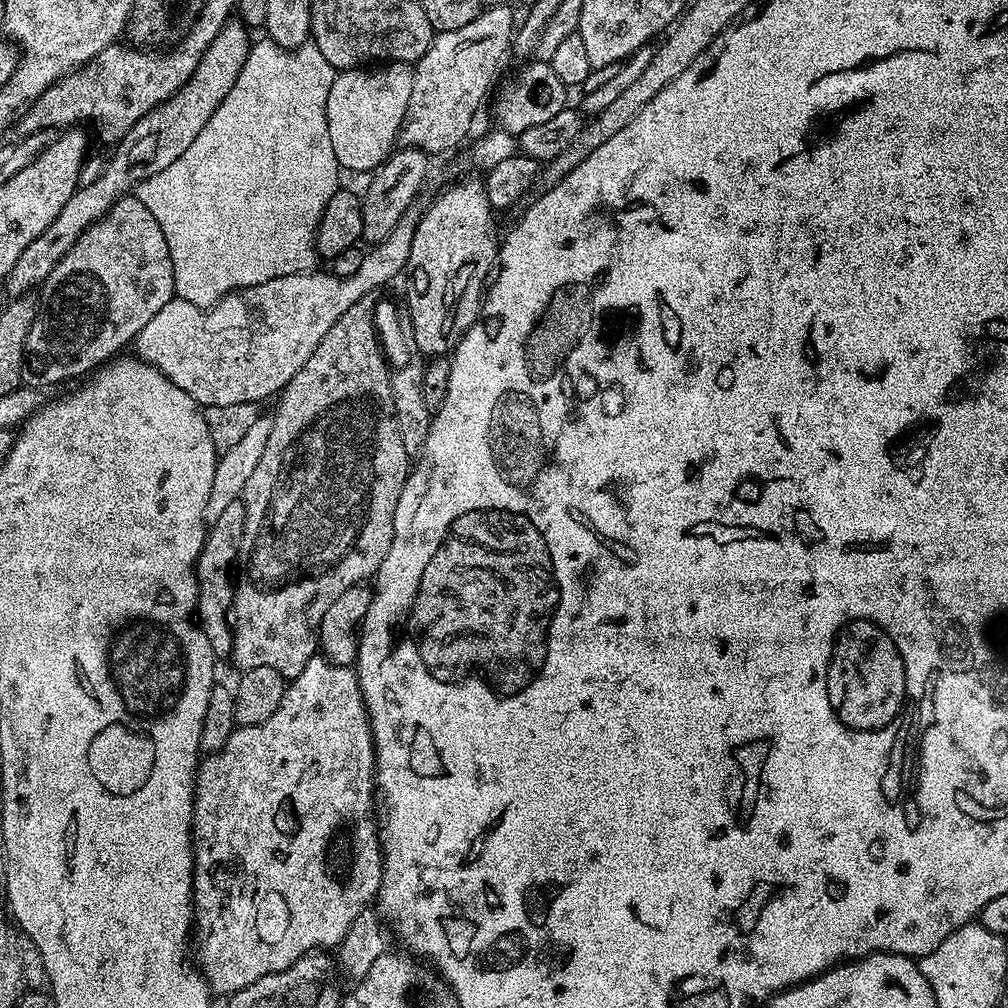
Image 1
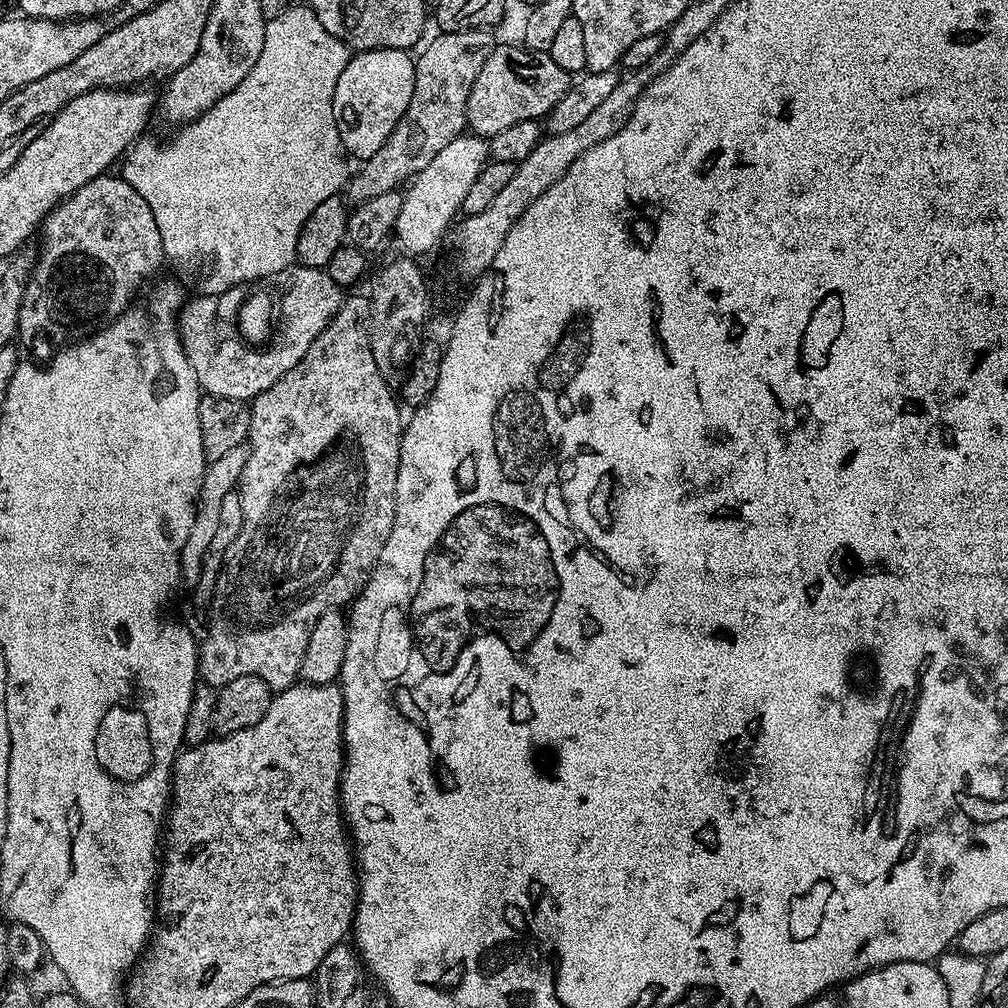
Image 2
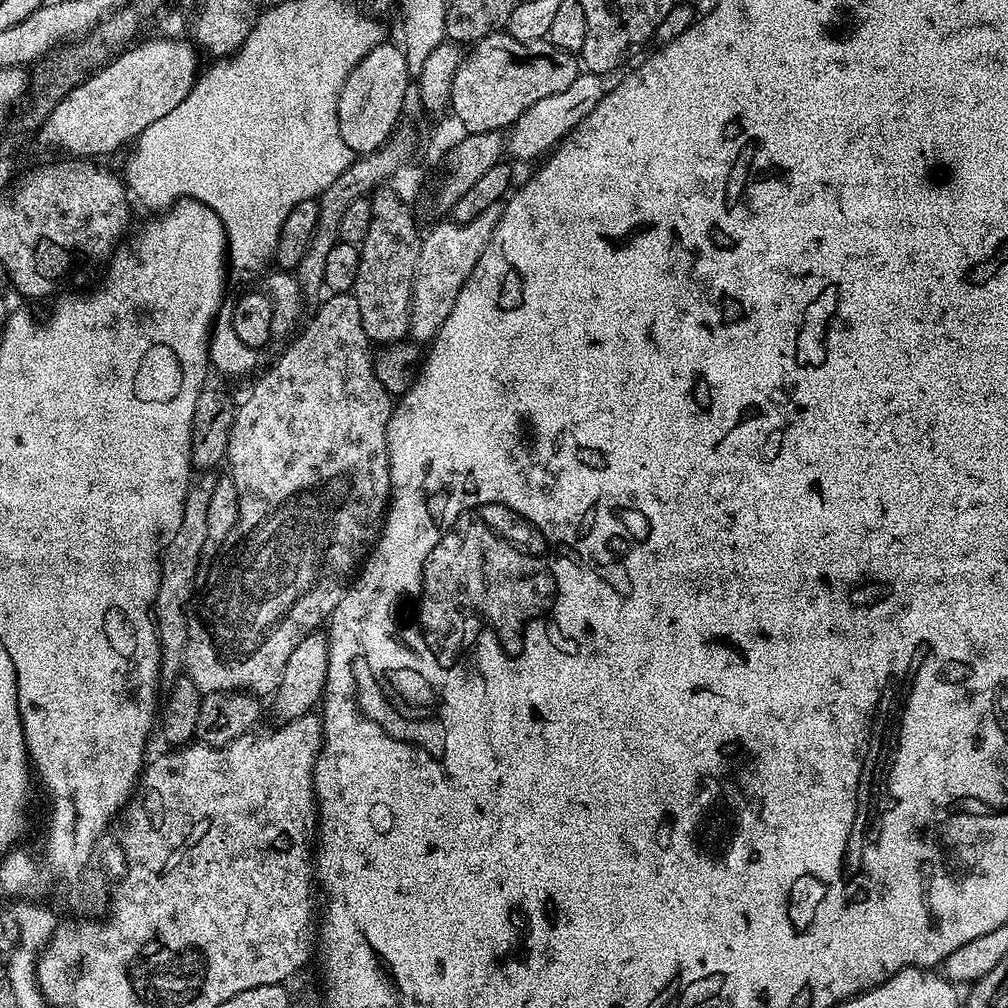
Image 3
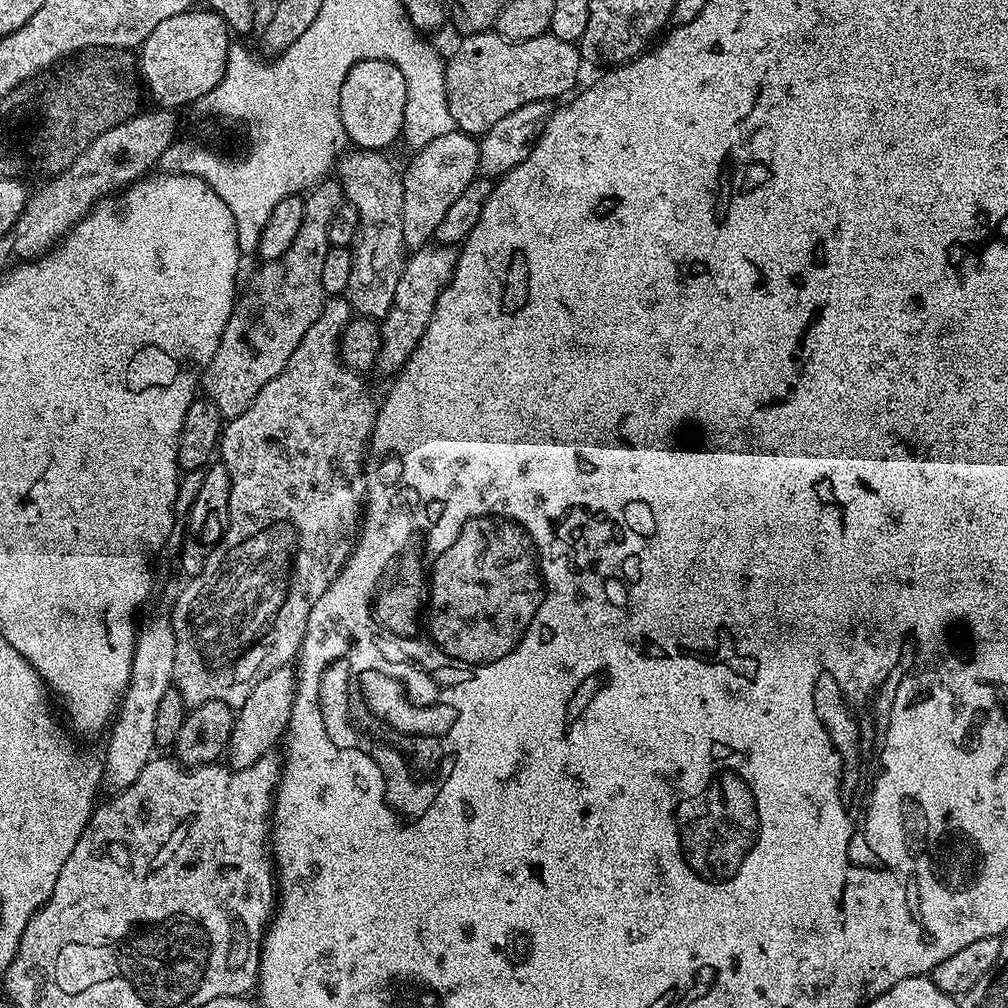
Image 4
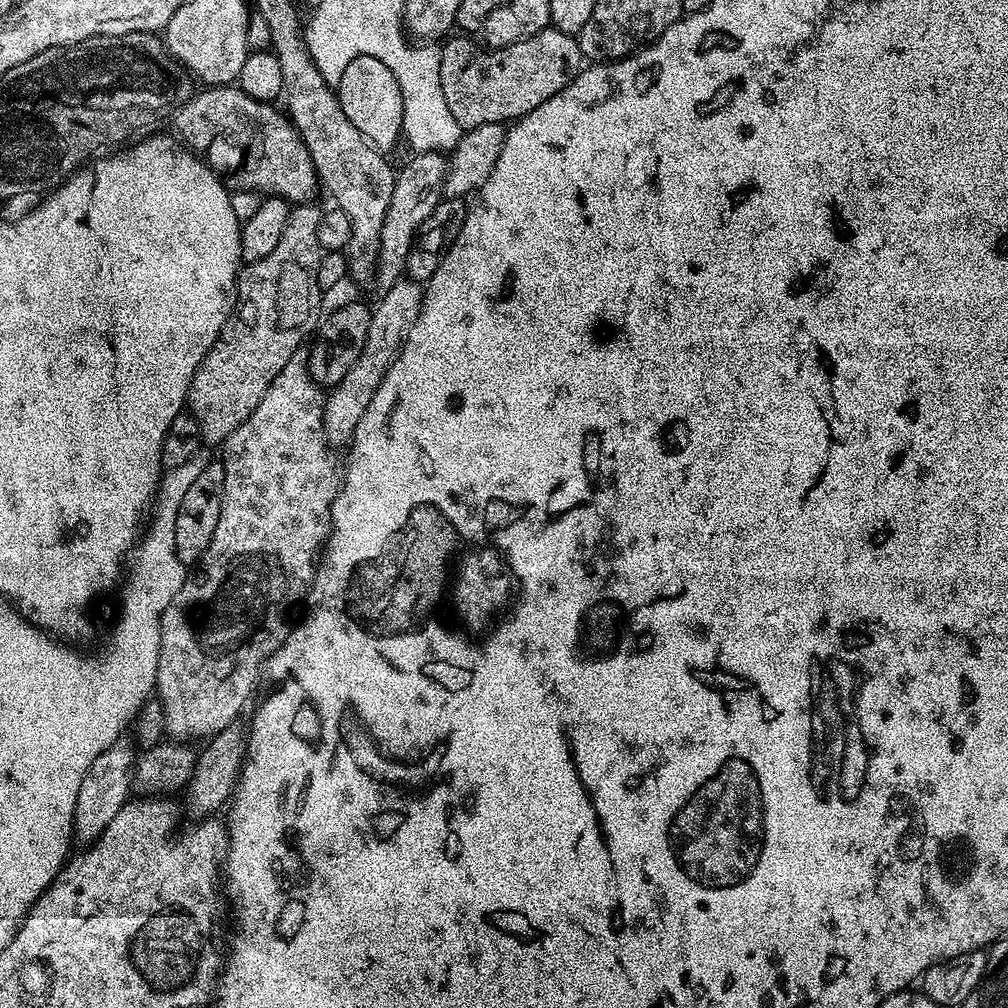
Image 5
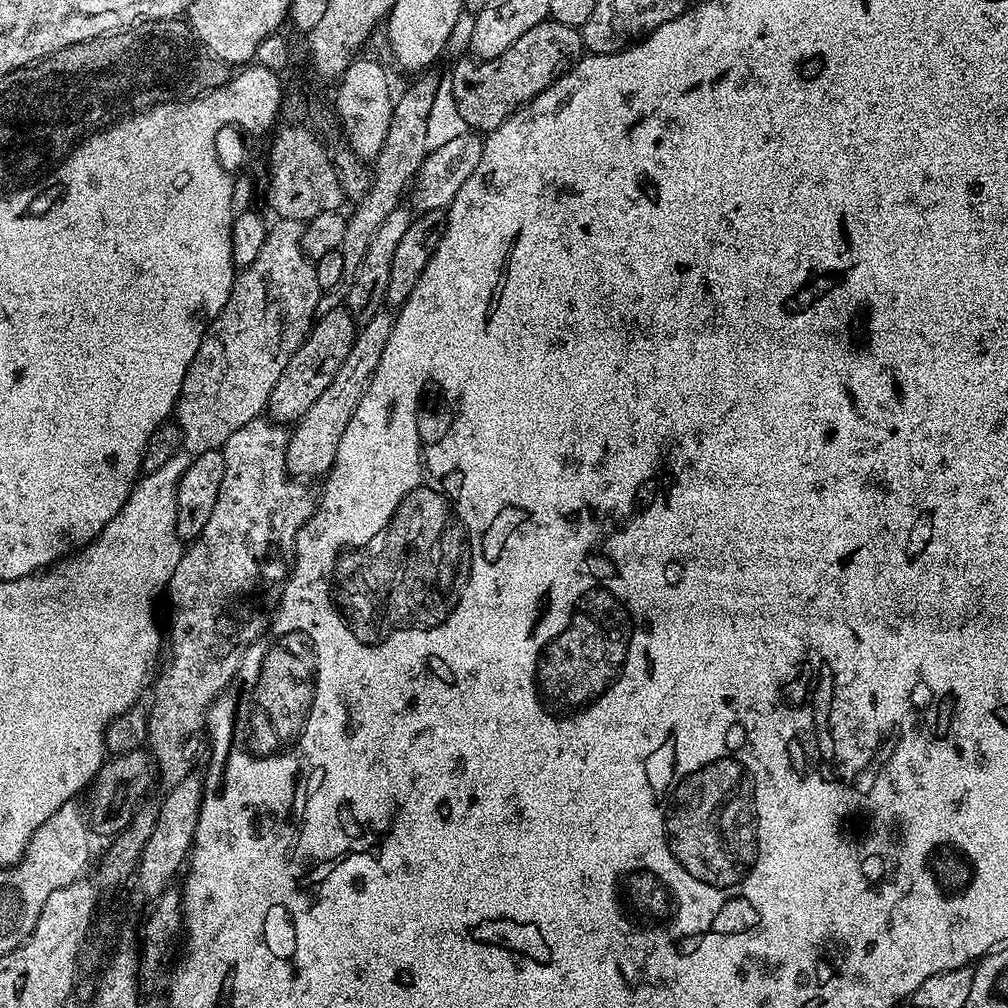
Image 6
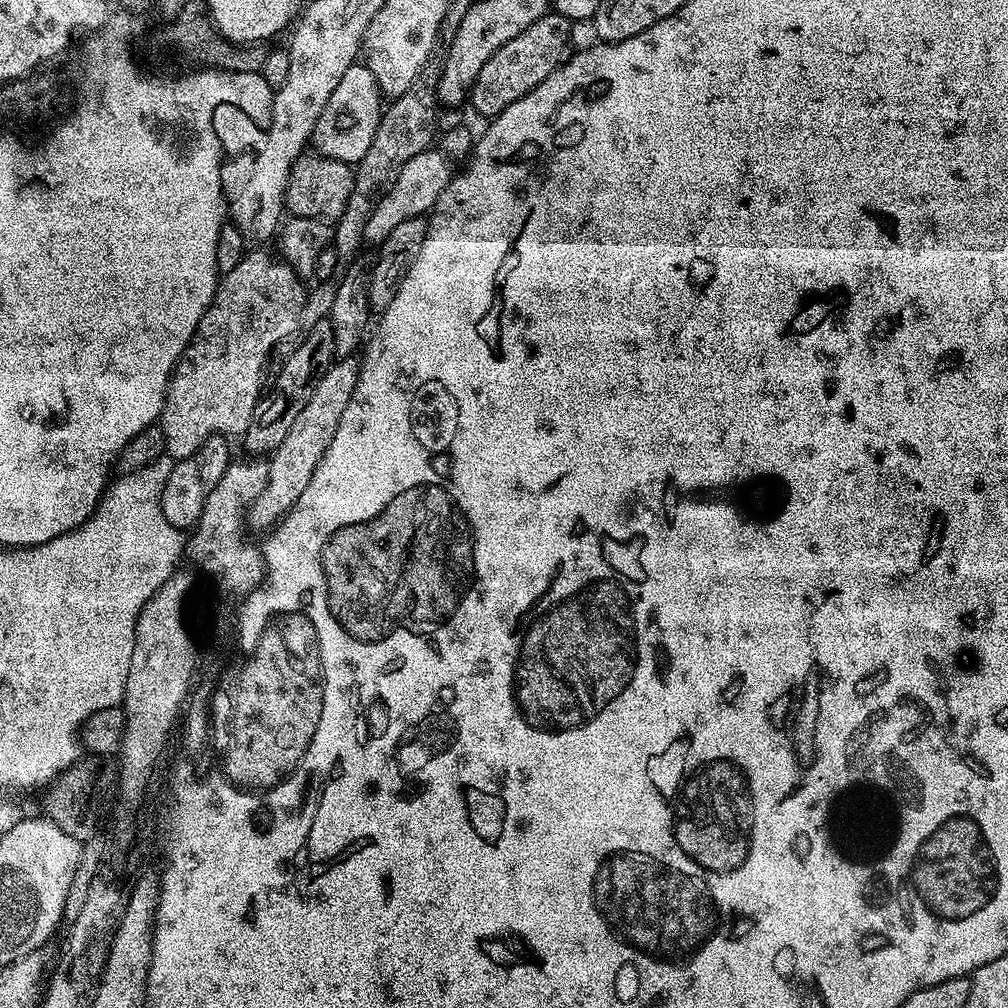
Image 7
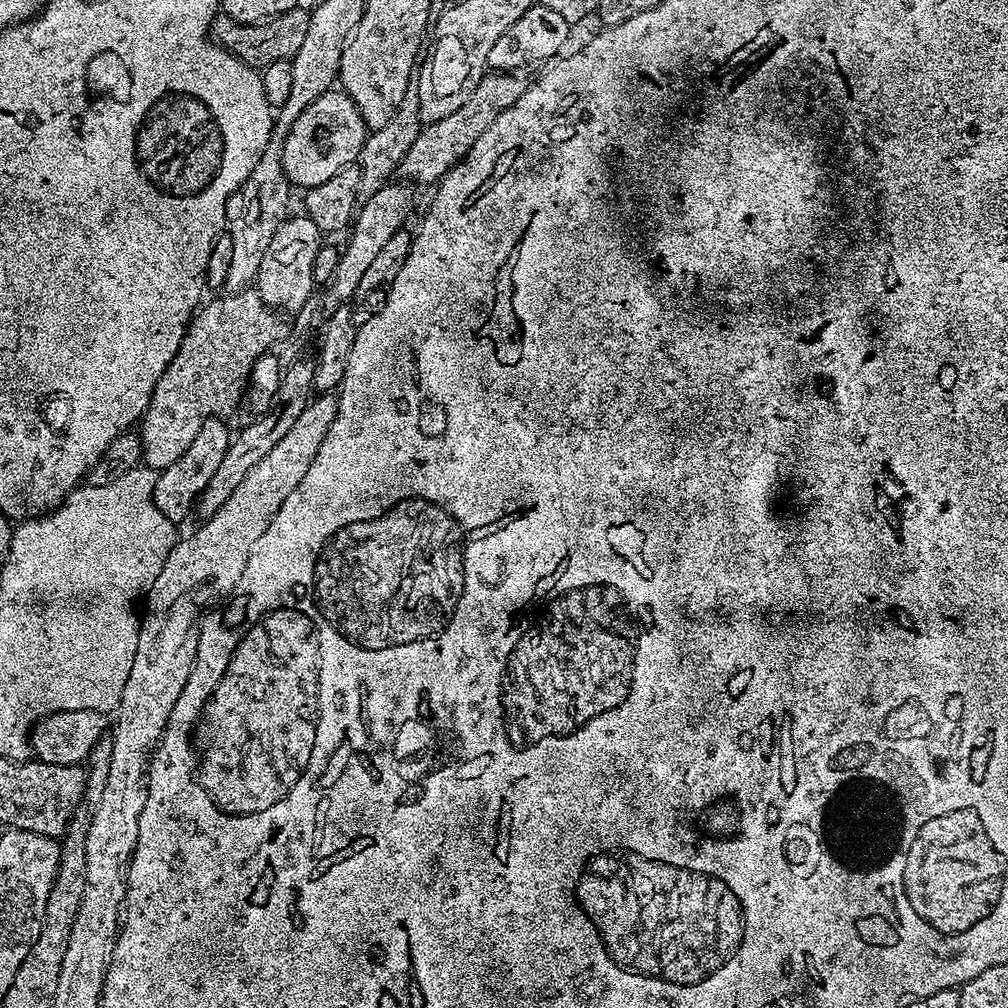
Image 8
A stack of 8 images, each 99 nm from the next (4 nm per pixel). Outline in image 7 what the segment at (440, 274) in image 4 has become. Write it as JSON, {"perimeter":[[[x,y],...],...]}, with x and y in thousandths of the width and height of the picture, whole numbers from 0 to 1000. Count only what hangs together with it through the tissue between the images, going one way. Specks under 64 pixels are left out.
{"perimeter":[[[337,355],[323,367],[319,379],[312,387],[308,399],[304,399],[300,411],[288,423],[284,435],[268,450],[266,456],[266,477],[260,490],[246,506],[245,517],[254,524],[267,525],[273,521],[300,494],[300,486],[312,474],[312,466],[315,458],[319,458],[319,450],[323,450],[323,442],[331,435],[335,427],[335,419],[339,419],[339,411],[343,411],[343,403],[347,403],[351,383],[355,383],[357,357],[353,355]]]}

